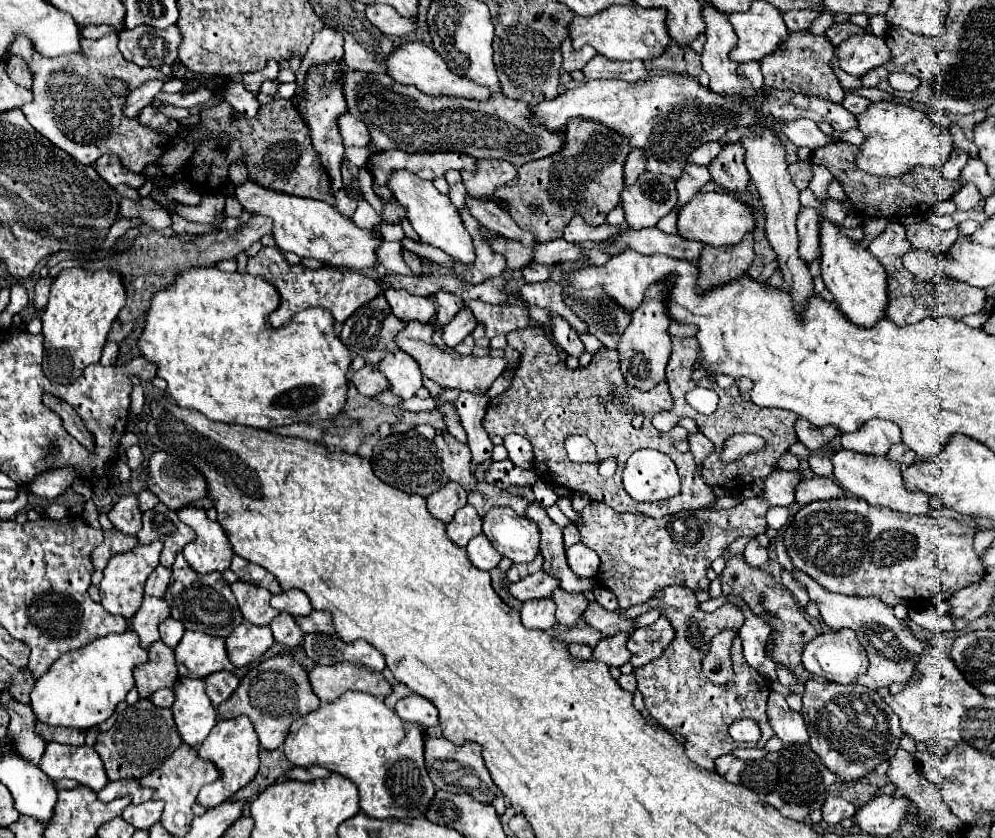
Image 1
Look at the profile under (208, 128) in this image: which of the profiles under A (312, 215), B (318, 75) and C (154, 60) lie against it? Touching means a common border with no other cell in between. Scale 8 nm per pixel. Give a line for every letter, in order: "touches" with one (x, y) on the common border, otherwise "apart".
A: touches (289, 193)
B: touches (317, 153)
C: apart

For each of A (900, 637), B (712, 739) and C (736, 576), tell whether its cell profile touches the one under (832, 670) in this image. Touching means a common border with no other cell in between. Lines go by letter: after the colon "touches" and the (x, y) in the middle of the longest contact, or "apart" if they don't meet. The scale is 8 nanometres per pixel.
A: touches (861, 645)
B: apart
C: touches (803, 648)

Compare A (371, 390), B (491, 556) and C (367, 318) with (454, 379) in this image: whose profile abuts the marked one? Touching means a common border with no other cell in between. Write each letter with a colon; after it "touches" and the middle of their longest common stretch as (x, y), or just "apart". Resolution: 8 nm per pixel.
A: apart
B: apart
C: touches (395, 336)

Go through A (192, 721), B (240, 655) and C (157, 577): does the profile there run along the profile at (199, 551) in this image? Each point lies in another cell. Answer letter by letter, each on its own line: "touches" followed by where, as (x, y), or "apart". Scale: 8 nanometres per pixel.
A: apart
B: apart
C: apart

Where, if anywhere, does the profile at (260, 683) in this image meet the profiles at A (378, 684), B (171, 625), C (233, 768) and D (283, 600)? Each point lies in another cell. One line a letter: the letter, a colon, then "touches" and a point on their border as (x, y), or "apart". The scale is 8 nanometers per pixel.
A: touches (311, 687)
B: apart
C: touches (249, 721)
D: apart

